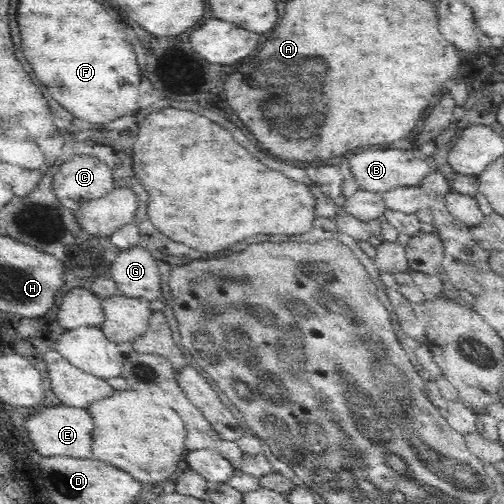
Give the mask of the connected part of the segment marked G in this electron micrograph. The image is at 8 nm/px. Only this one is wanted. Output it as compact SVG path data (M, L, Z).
M143 246L120 251L106 276L114 279L118 294L149 303L161 298L158 265L152 253Z

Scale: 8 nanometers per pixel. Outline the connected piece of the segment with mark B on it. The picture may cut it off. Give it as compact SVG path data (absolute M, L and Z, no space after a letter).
M363 148L347 156L348 169L358 183L358 189L373 193L384 193L397 186L420 185L430 174L430 166L420 158L418 149Z

